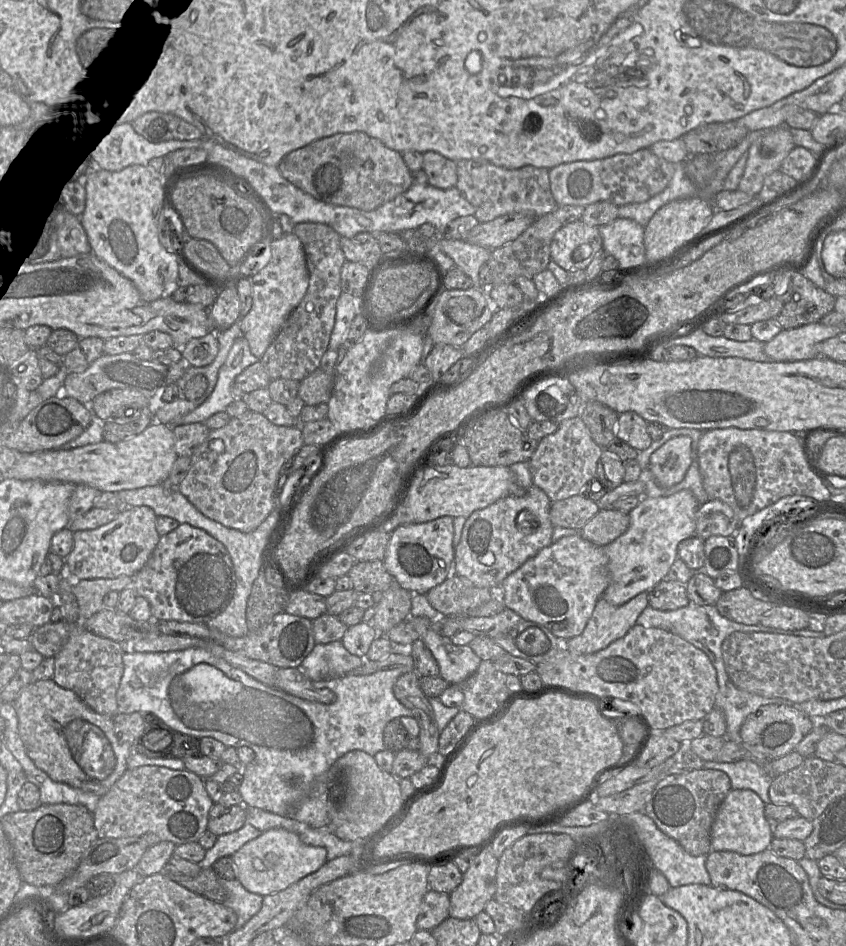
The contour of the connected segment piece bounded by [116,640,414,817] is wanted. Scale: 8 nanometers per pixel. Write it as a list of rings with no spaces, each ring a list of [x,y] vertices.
[[[334,641],[328,644],[315,644],[310,654],[302,661],[298,669],[312,681],[315,689],[329,689],[336,695],[336,700],[331,704],[322,704],[319,702],[308,701],[277,687],[269,687],[260,681],[254,679],[244,671],[230,665],[225,660],[214,656],[211,652],[203,648],[188,648],[169,652],[134,652],[123,653],[123,675],[116,692],[117,711],[120,714],[129,714],[133,712],[153,713],[162,719],[170,727],[196,737],[213,737],[221,741],[226,746],[234,748],[246,746],[251,748],[254,753],[254,759],[242,767],[243,781],[238,786],[238,792],[241,794],[245,806],[251,806],[275,813],[280,816],[291,817],[291,811],[299,802],[308,796],[311,791],[312,783],[320,776],[332,779],[332,766],[336,760],[344,754],[353,750],[362,750],[371,756],[377,752],[386,749],[383,732],[385,726],[393,719],[401,717],[414,717],[413,712],[405,707],[394,695],[394,685],[403,673],[398,669],[380,670],[369,675],[348,675],[351,671],[361,667],[365,658],[358,657],[349,653],[342,644],[342,641]]]

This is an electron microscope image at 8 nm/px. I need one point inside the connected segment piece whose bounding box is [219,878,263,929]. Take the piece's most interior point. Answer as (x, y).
(245, 904)

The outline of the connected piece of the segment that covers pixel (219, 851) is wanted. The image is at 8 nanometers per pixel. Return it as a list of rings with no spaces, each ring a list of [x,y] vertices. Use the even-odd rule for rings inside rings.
[[[247,822],[238,830],[218,835],[215,844],[206,849],[205,857],[198,864],[201,868],[209,868],[219,858],[232,856],[248,841],[258,837],[262,832]]]

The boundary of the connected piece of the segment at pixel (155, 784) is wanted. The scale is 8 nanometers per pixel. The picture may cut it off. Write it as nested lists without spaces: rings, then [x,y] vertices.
[[[140,766],[127,769],[110,787],[100,796],[93,812],[94,827],[99,838],[120,838],[141,836],[147,832],[155,833],[161,840],[178,844],[196,842],[207,830],[208,813],[214,802],[205,788],[205,779],[184,769],[173,770],[162,766]]]

